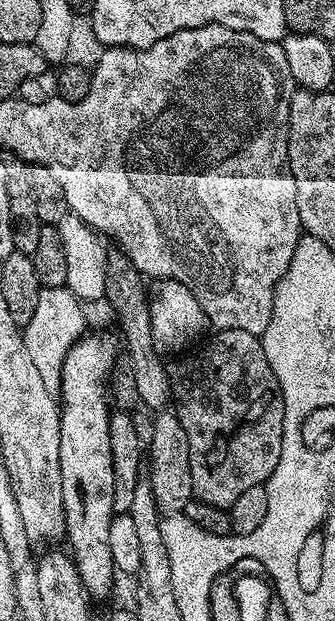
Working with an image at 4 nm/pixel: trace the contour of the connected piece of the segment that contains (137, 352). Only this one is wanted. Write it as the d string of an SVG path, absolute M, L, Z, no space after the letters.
M111 251L107 254L107 275L105 284L107 284L107 301L115 308L115 313L119 316L119 329L123 332L123 341L127 344L127 353L125 359L133 367L133 375L137 379L137 395L144 406L148 405L151 411L163 411L168 408L172 400L171 395L171 374L168 366L163 366L164 358L155 349L153 343L153 327L151 326L151 302L149 293L143 290L144 278L138 269L131 264L130 258L119 251Z

